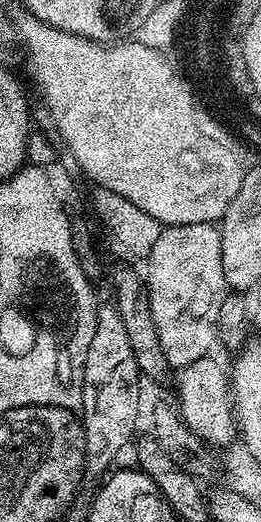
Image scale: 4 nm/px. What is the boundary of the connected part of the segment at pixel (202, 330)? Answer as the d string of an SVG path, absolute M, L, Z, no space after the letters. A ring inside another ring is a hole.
M210 223L165 226L154 243L152 251L146 256L146 263L148 263L147 301L167 366L179 369L190 361L205 358L211 352L208 350L211 349L212 343L214 347L218 339L216 326L222 298L220 287L225 286L219 230Z

